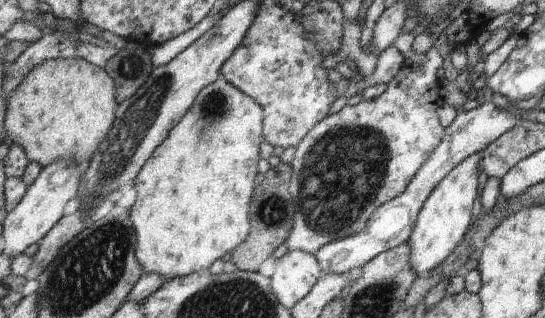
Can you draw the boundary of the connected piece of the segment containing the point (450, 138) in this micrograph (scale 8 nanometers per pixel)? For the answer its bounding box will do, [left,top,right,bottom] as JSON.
[315,102,524,275]

